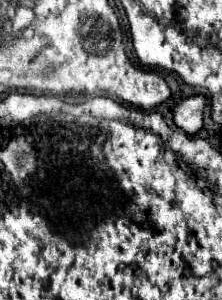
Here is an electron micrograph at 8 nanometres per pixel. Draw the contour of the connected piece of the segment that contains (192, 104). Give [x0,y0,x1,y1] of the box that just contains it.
[174,95,206,135]

